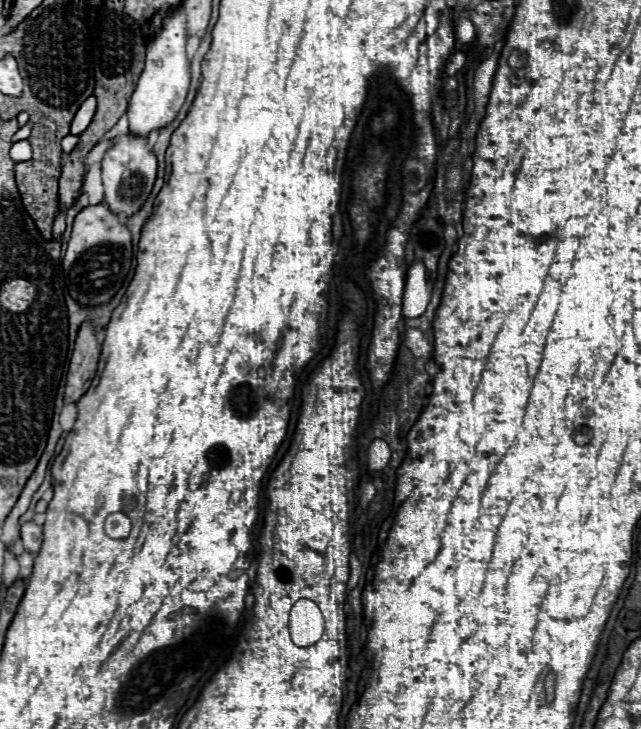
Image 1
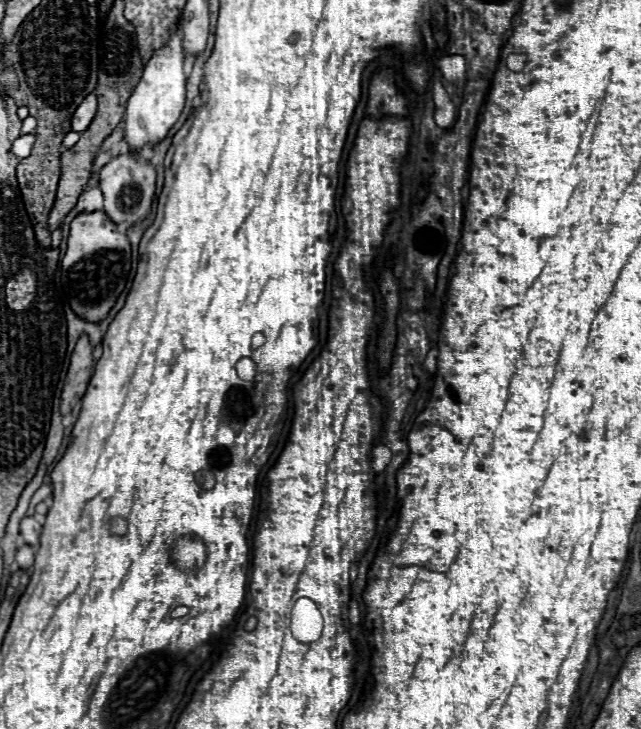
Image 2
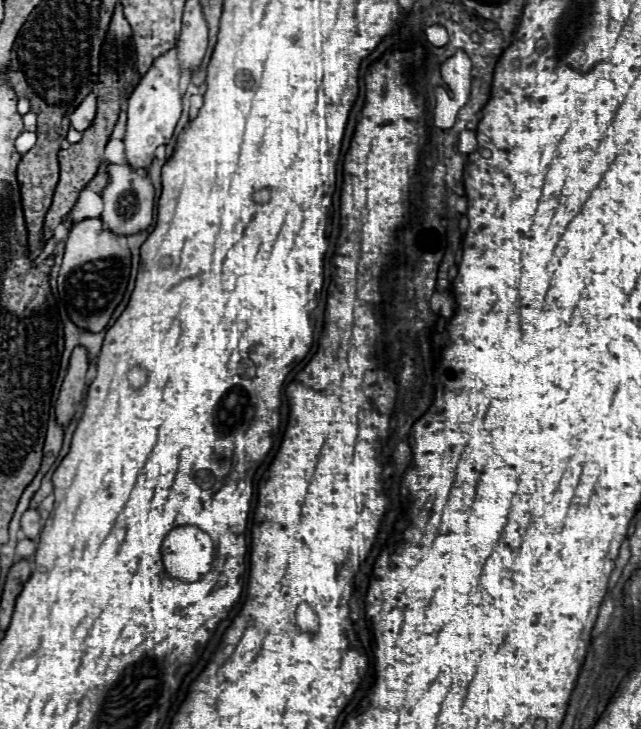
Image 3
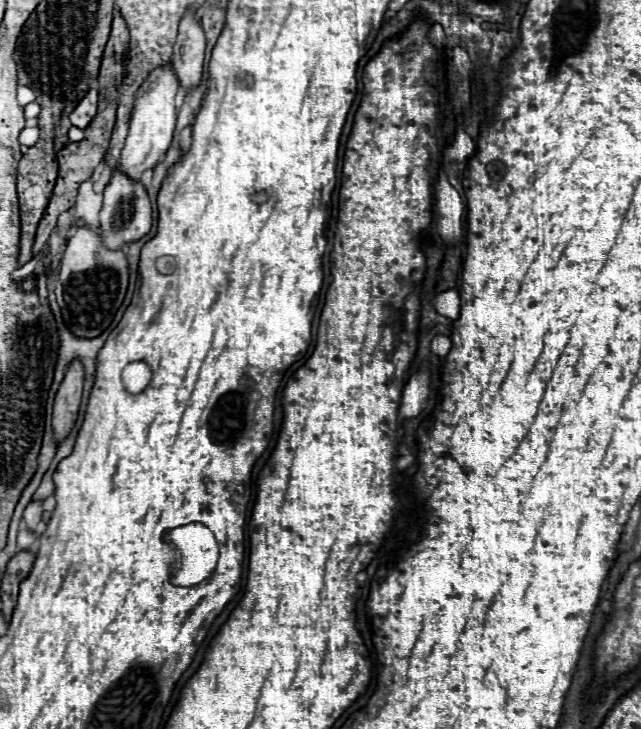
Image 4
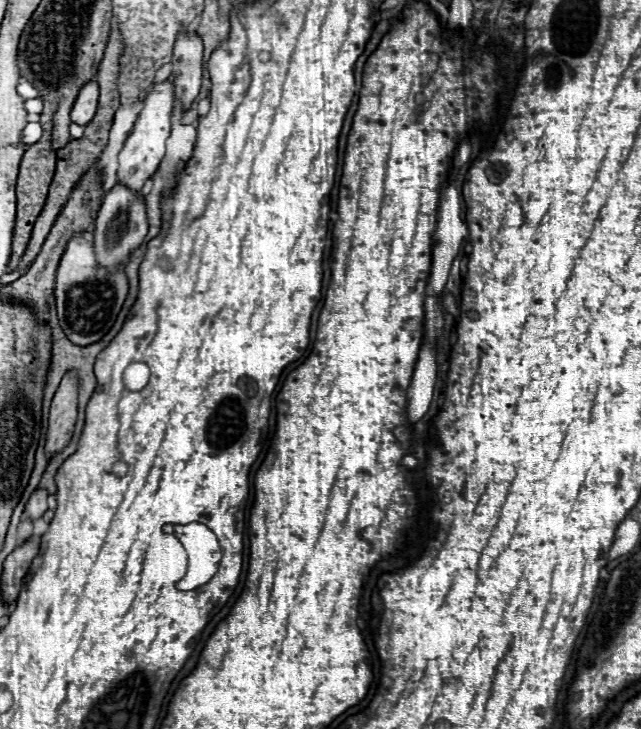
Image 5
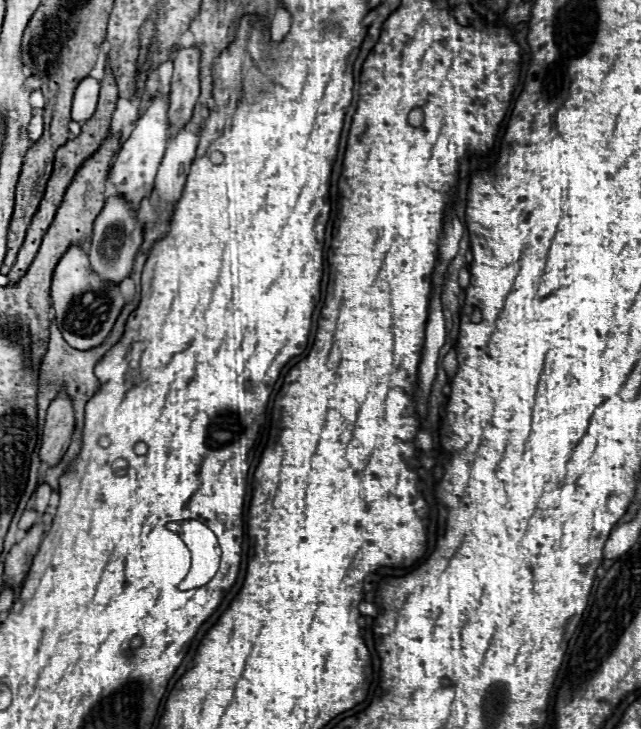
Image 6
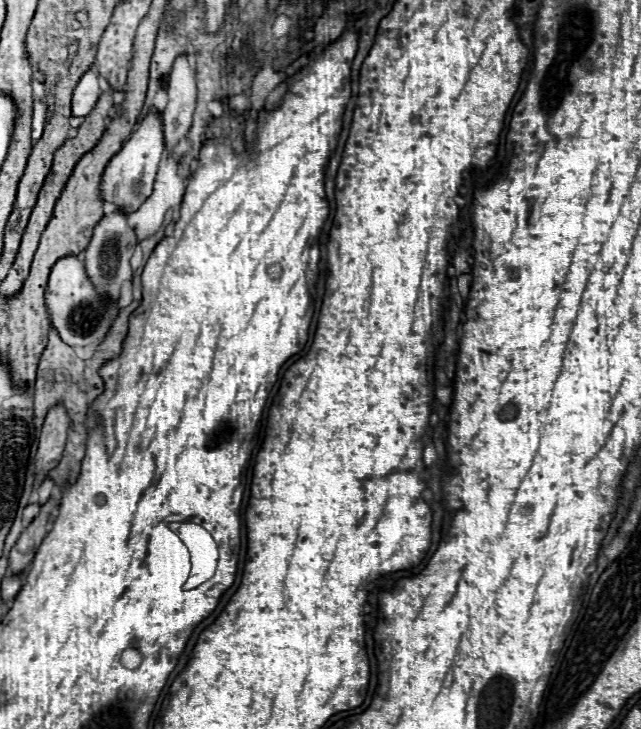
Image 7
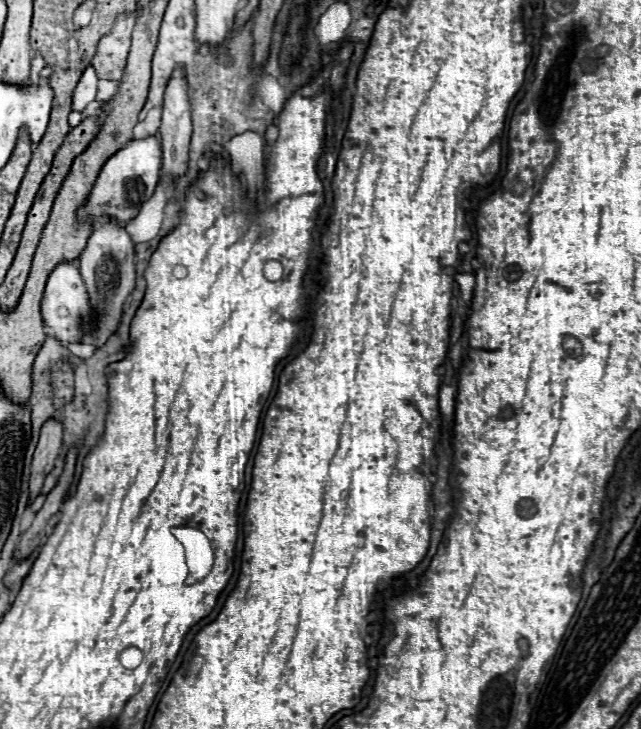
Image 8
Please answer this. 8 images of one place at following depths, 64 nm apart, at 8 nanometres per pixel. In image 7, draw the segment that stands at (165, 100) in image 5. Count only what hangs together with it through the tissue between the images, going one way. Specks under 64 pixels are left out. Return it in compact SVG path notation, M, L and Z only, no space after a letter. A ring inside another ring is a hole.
M150 112L146 118L140 120L138 130L132 132L132 136L124 142L122 150L110 160L110 164L104 170L102 176L102 198L104 202L110 202L118 206L122 212L132 214L140 208L144 200L152 194L154 178L158 172L158 164L164 152L164 132L162 132L162 114Z

